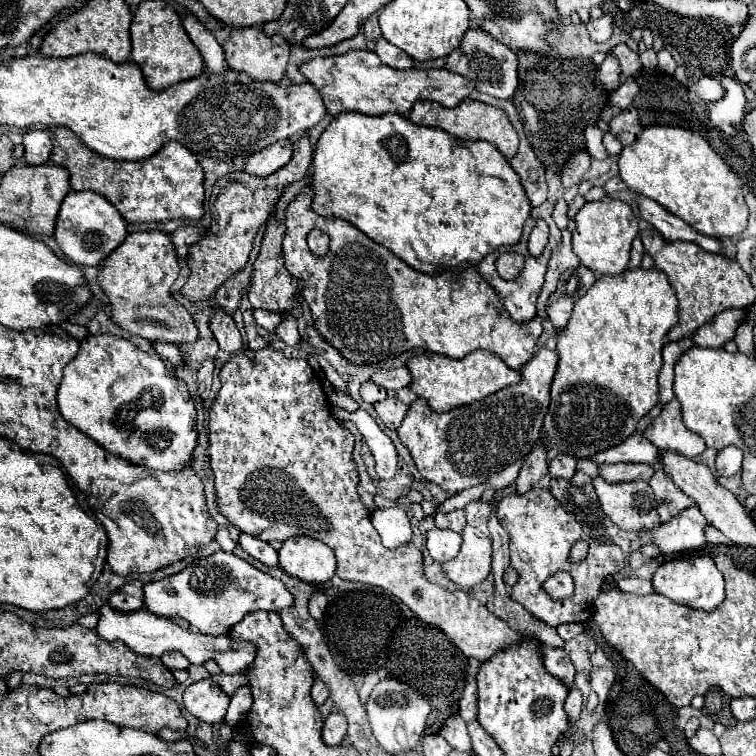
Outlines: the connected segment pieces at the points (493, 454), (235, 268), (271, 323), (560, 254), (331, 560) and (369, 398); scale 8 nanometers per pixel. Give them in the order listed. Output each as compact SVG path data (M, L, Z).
M542 347L538 351L538 355L534 355L522 367L522 381L520 383L504 387L500 393L494 393L494 395L490 395L490 397L486 397L482 401L452 409L448 413L436 413L426 403L426 399L416 399L414 403L410 403L410 409L408 409L402 425L398 427L398 435L400 435L402 443L410 449L420 475L426 481L440 485L448 493L454 493L454 491L460 493L464 489L476 487L480 483L486 483L492 475L500 473L506 465L516 463L518 459L528 455L532 445L534 445L534 441L540 435L544 415L548 413L550 385L552 385L556 367L558 367L558 353Z
M304 135L302 139L298 139L298 147L294 147L292 159L284 167L280 167L280 171L264 179L246 175L244 171L230 173L214 185L212 197L210 197L212 223L210 223L208 235L188 249L190 277L180 289L182 297L186 297L192 303L212 299L218 287L246 265L248 255L252 251L254 237L258 229L270 219L272 209L276 207L278 199L284 193L284 187L304 179L310 169L310 163L312 163L312 145L310 145L308 135Z
M252 309L254 313L254 319L258 325L262 325L264 329L268 331L274 331L280 323L280 315L278 313L272 313L272 311L264 311L264 309Z
M562 229L562 241L558 245L556 251L552 251L552 259L548 263L548 271L546 271L546 283L544 283L544 289L542 289L542 295L538 299L538 317L546 319L544 315L544 305L546 305L546 299L550 297L548 293L554 291L556 283L558 283L558 277L560 273L564 273L568 267L574 267L578 265L578 257L574 255L572 251L572 235L568 229Z
M296 535L282 543L280 555L280 567L290 575L298 577L304 583L320 585L332 579L336 571L336 557L334 551L320 543L318 539Z
M366 381L366 383L362 383L362 387L360 387L360 395L362 395L362 399L364 399L366 403L378 403L378 401L382 401L382 399L388 397L386 389L384 389L382 385L374 383L374 381Z

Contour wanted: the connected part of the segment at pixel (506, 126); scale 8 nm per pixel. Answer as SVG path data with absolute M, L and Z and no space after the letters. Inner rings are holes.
M418 101L412 107L408 119L412 123L416 123L416 125L428 125L428 127L444 129L446 133L450 133L454 137L460 137L460 139L468 139L468 141L482 139L482 141L488 141L488 143L496 145L496 149L506 159L512 159L516 155L516 149L518 149L518 135L516 135L516 129L512 127L508 115L502 109L486 105L486 103L480 103L480 101L464 101L464 103L460 103L454 109L440 107L434 101Z

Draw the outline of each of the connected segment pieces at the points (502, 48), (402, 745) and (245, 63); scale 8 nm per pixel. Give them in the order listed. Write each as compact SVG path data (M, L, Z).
M470 25L470 29L464 33L462 43L456 51L452 51L446 57L446 69L466 75L472 81L476 81L476 89L490 93L498 99L510 99L518 87L518 57L512 49L508 49L504 43L492 39L486 31L480 31L478 25Z
M382 679L370 693L366 701L366 713L372 727L374 737L388 753L404 753L412 751L420 743L420 735L426 725L426 717L430 713L430 703L424 695L420 695L414 687L408 683L402 683L398 679Z
M234 27L230 37L222 43L224 53L226 53L226 65L236 71L248 73L256 81L274 81L278 83L288 65L290 57L290 43L282 35L264 35L262 27Z

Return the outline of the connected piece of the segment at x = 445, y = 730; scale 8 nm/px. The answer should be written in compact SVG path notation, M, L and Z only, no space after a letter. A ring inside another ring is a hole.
M452 715L446 719L444 727L440 729L440 735L448 741L448 745L452 745L452 749L456 751L470 751L470 737L466 731L466 723L460 715Z

